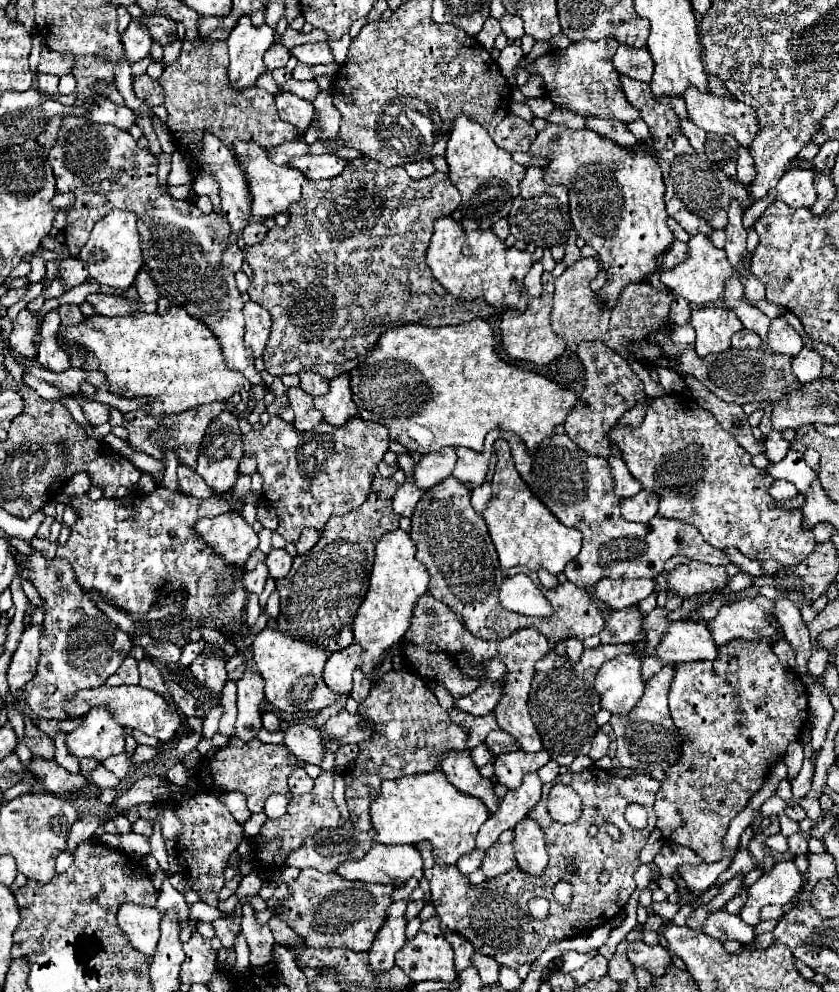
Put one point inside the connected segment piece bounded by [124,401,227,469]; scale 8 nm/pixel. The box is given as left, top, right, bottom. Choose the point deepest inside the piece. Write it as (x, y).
(154, 436)

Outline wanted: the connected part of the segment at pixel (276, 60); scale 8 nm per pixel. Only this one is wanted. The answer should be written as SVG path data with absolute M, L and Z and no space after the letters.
M274 43L274 45L266 51L266 55L264 55L264 63L266 63L266 69L268 69L268 71L274 71L274 69L278 69L278 67L286 67L288 59L290 59L290 53L288 53L288 49L286 49L284 45L280 45L280 43Z

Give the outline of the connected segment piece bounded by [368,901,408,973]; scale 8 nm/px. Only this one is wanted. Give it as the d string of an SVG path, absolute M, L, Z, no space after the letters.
M396 901L390 907L390 915L384 923L384 927L378 931L370 951L368 951L368 963L372 973L388 973L394 967L394 955L404 947L404 911L406 901Z

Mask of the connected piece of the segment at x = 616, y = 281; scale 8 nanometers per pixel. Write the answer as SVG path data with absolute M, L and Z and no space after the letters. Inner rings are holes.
M548 123L548 127L540 131L536 141L530 145L528 153L532 157L548 159L548 165L544 167L544 181L548 185L558 183L568 189L574 229L578 237L582 237L586 245L596 249L596 253L602 257L602 267L606 269L608 279L606 279L606 285L598 291L598 303L602 303L604 309L612 309L612 305L616 305L626 285L644 283L652 273L662 271L658 265L658 257L672 247L674 235L666 225L666 219L668 219L666 203L664 203L666 187L662 181L660 165L652 155L648 155L642 149L642 145L638 145L632 153L628 153L626 149L618 147L610 139L600 137L590 129L572 131L564 125Z

